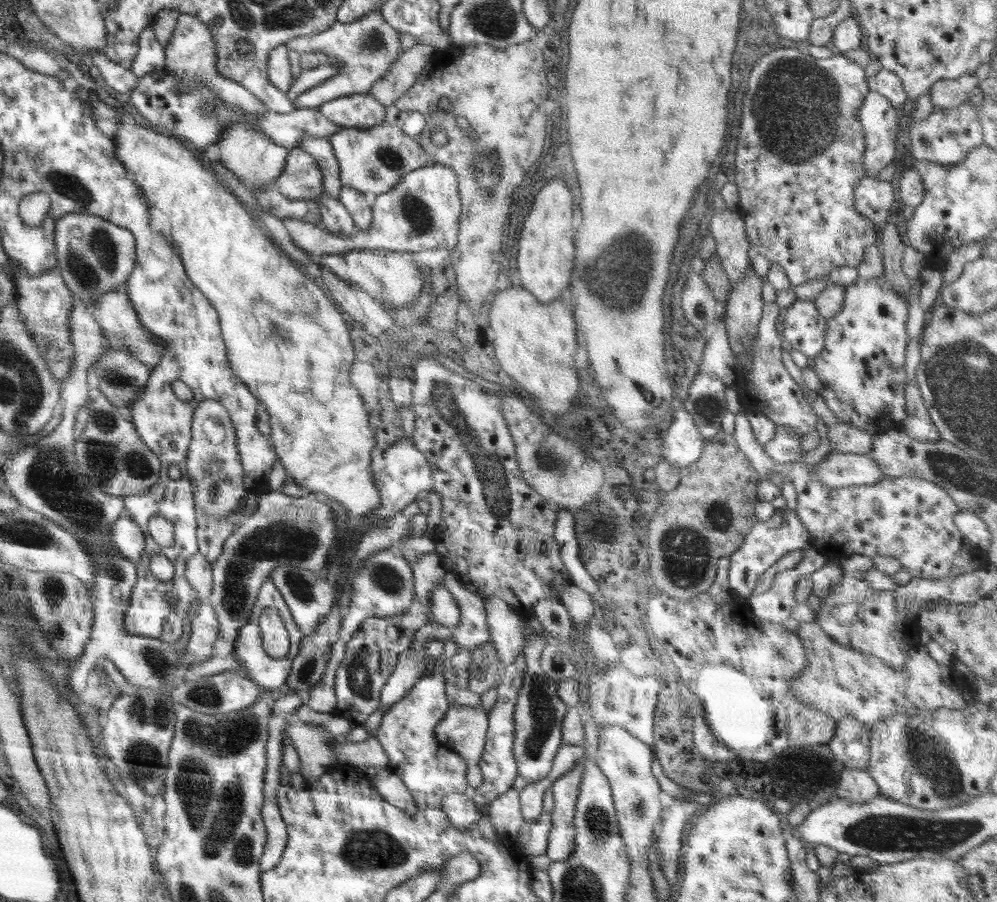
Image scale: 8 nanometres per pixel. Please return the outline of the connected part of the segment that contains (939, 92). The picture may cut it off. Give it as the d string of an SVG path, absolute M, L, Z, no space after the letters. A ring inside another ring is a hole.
M975 73L964 74L958 78L938 80L928 91L933 110L954 108L966 103L978 93L980 82Z

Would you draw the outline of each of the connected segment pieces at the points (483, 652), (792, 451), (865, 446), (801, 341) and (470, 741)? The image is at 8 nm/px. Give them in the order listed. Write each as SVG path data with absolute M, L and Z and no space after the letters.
M488 641L473 650L469 666L469 679L465 687L472 692L482 694L491 688L497 666L500 664L494 645Z
M777 426L773 440L770 440L763 449L776 462L794 463L801 460L806 453L800 446L800 437L791 428Z
M839 423L838 425L826 424L828 426L828 439L830 452L866 454L873 449L874 436L868 432L860 432L858 428L846 426Z
M798 299L792 306L782 311L784 331L782 339L787 349L798 350L809 358L820 354L824 348L825 332L827 329L827 319L825 319L816 308L813 301Z
M449 703L450 708L435 726L435 737L452 746L467 764L477 764L484 752L488 719L480 706Z

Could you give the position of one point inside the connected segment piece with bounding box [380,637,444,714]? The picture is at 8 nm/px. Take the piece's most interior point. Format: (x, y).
(410, 667)

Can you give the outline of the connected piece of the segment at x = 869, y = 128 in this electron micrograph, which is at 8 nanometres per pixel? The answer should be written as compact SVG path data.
M873 89L858 109L857 115L865 136L863 161L868 178L876 177L880 170L895 161L899 112L900 108Z

